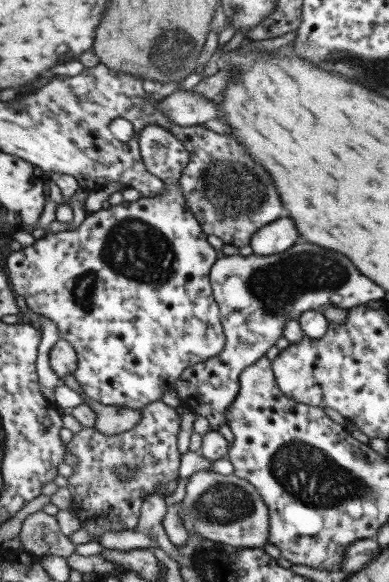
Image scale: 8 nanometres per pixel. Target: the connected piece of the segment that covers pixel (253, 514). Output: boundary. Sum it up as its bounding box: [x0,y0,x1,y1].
[182,471,271,549]

